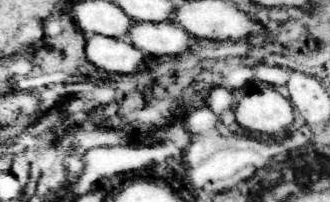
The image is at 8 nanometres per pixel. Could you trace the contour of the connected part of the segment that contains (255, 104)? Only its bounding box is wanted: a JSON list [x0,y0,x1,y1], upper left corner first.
[236,85,294,137]

